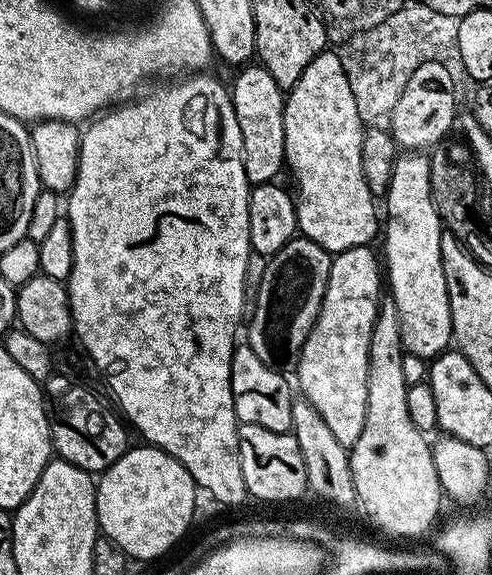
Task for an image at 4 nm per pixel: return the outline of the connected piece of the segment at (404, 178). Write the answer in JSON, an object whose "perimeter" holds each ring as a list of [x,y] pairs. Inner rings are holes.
{"perimeter":[[[403,154],[399,159],[395,161],[393,166],[393,178],[389,182],[389,190],[385,197],[385,203],[387,203],[387,220],[385,216],[385,227],[381,232],[381,240],[383,236],[383,252],[385,257],[385,278],[391,282],[391,292],[389,292],[389,298],[397,306],[397,318],[401,318],[401,338],[403,339],[404,349],[410,355],[420,356],[422,360],[432,361],[436,356],[440,356],[442,352],[448,351],[453,344],[453,333],[451,327],[453,326],[453,318],[451,317],[451,303],[449,302],[449,290],[445,286],[445,270],[443,269],[443,263],[441,262],[441,238],[445,231],[445,225],[440,220],[437,210],[435,209],[435,203],[431,197],[431,182],[433,179],[433,168],[431,172],[431,164],[426,160],[426,155],[423,154]]]}

